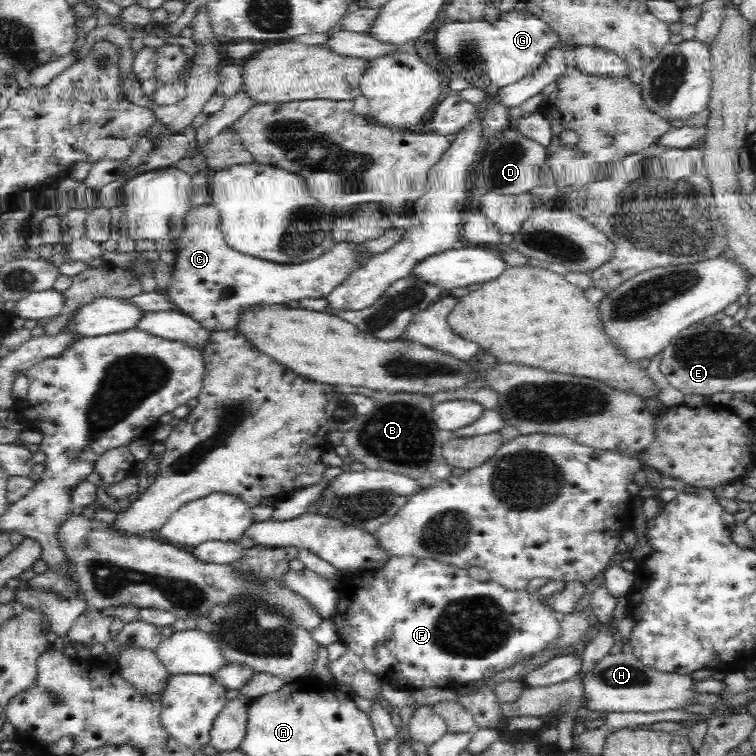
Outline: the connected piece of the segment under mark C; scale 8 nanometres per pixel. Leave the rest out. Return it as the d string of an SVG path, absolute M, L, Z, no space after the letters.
M212 205L190 209L184 219L184 230L176 238L177 244L168 296L178 310L197 320L204 328L212 331L225 331L236 328L242 314L249 308L270 305L286 305L292 300L302 298L327 298L327 296L348 278L351 272L364 264L365 253L361 244L335 241L326 252L302 264L276 264L274 261L262 260L230 248L219 229L219 213Z

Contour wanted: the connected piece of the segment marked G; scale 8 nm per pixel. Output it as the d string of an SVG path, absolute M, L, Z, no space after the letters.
M526 8L500 13L495 22L444 23L437 27L435 36L435 50L448 62L450 74L461 76L471 87L482 90L489 85L502 89L529 78L545 60L550 46L559 40L559 34L552 27Z

